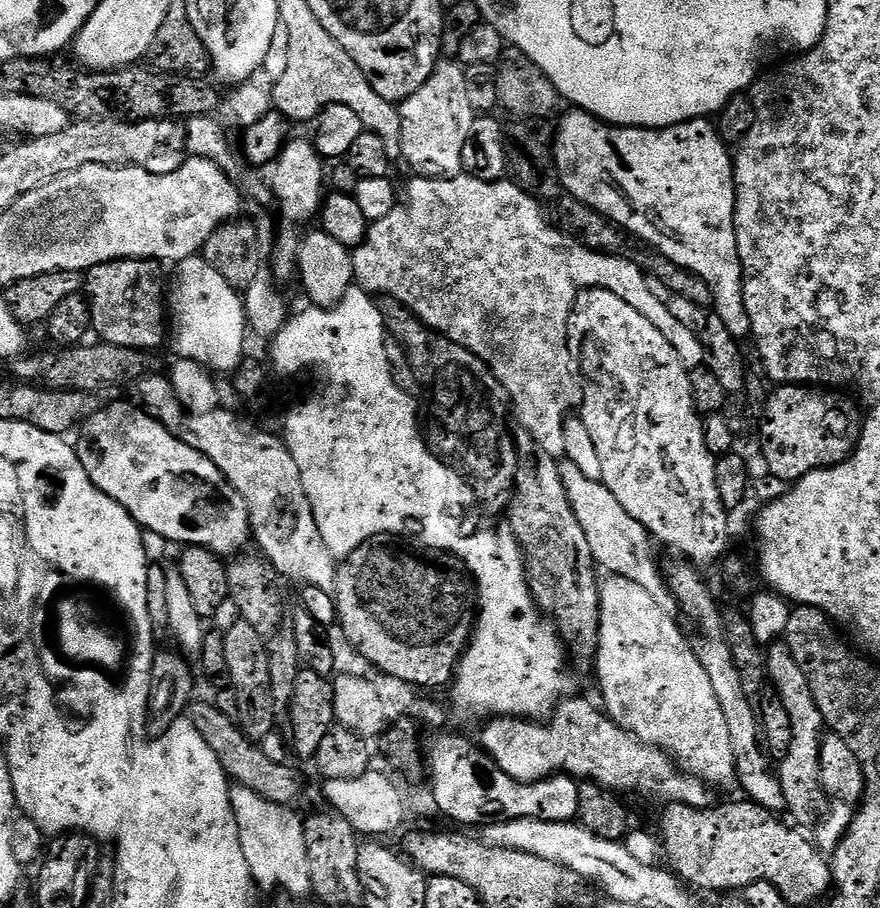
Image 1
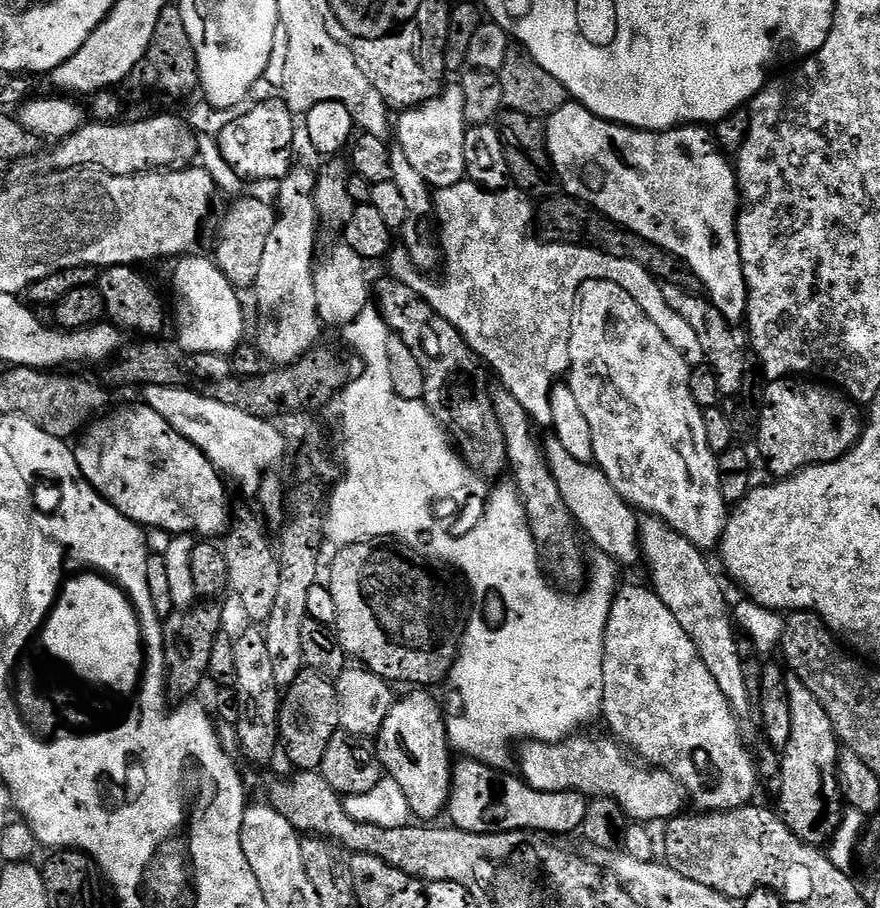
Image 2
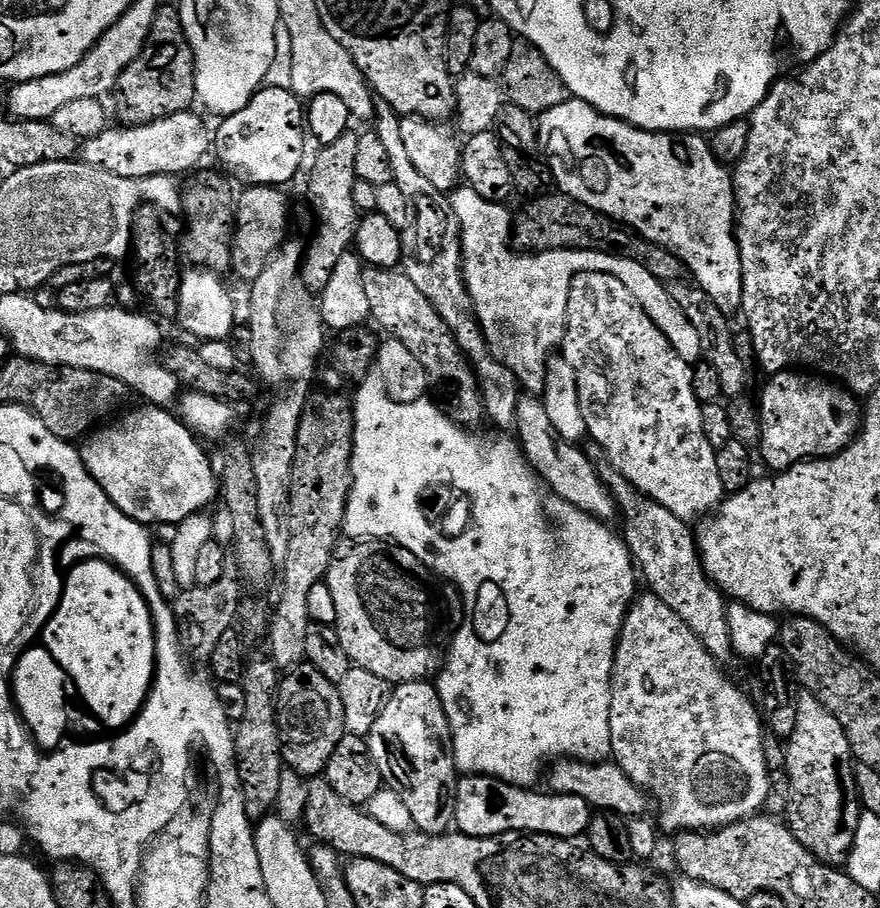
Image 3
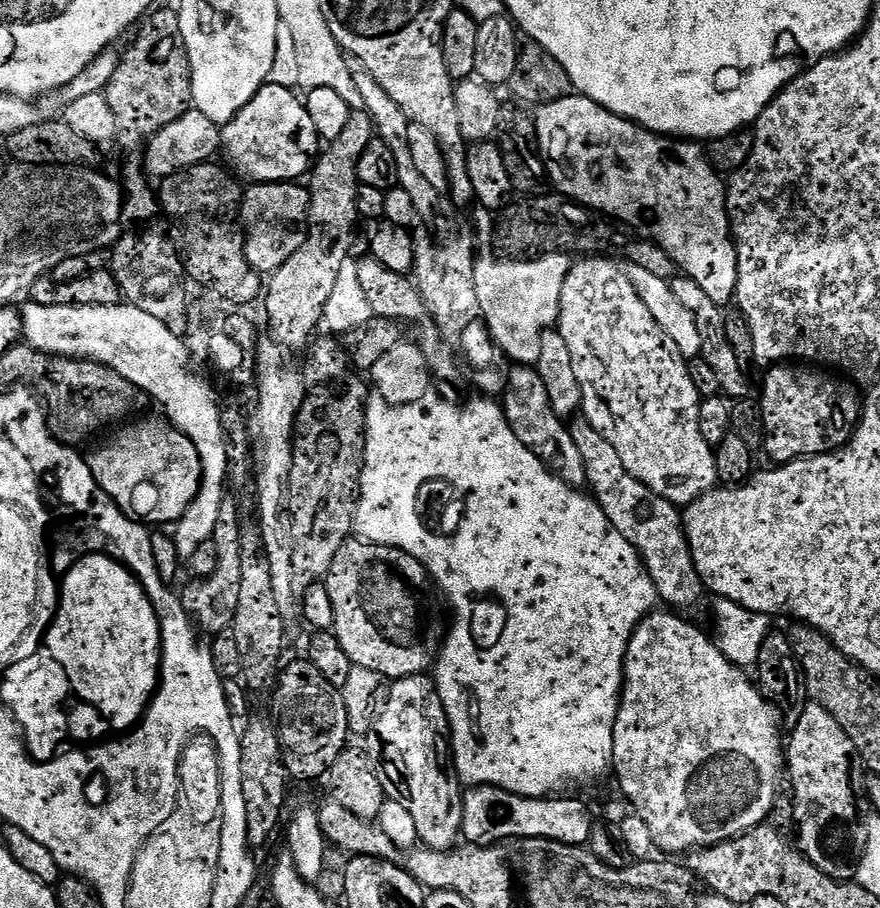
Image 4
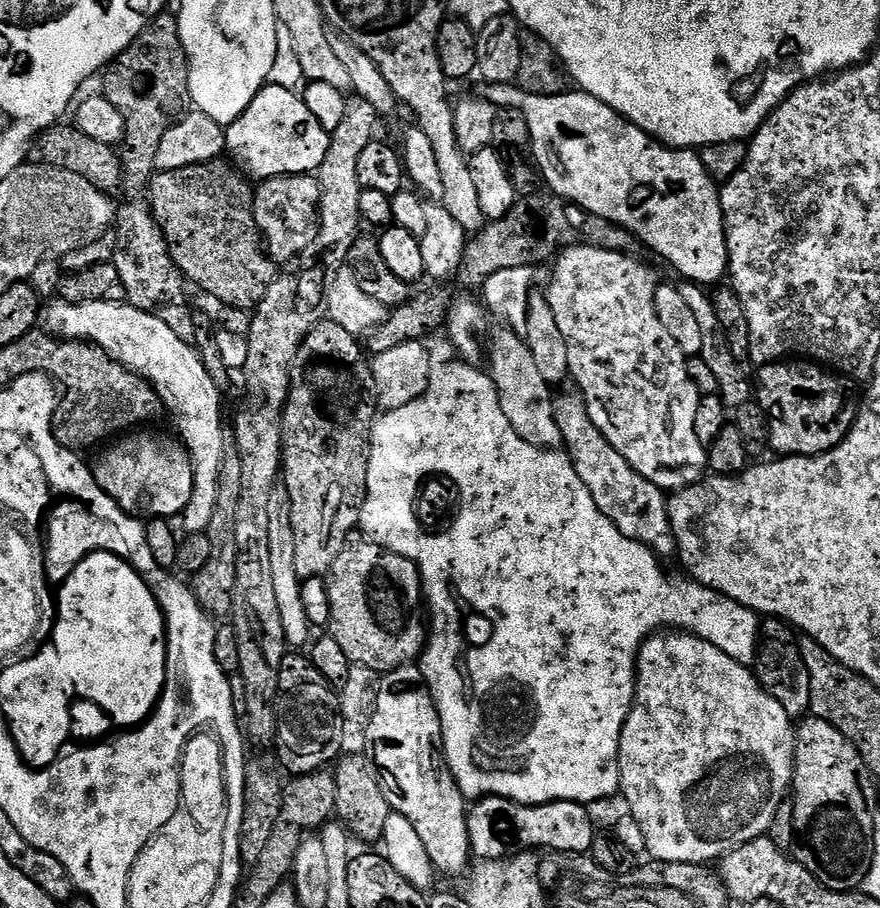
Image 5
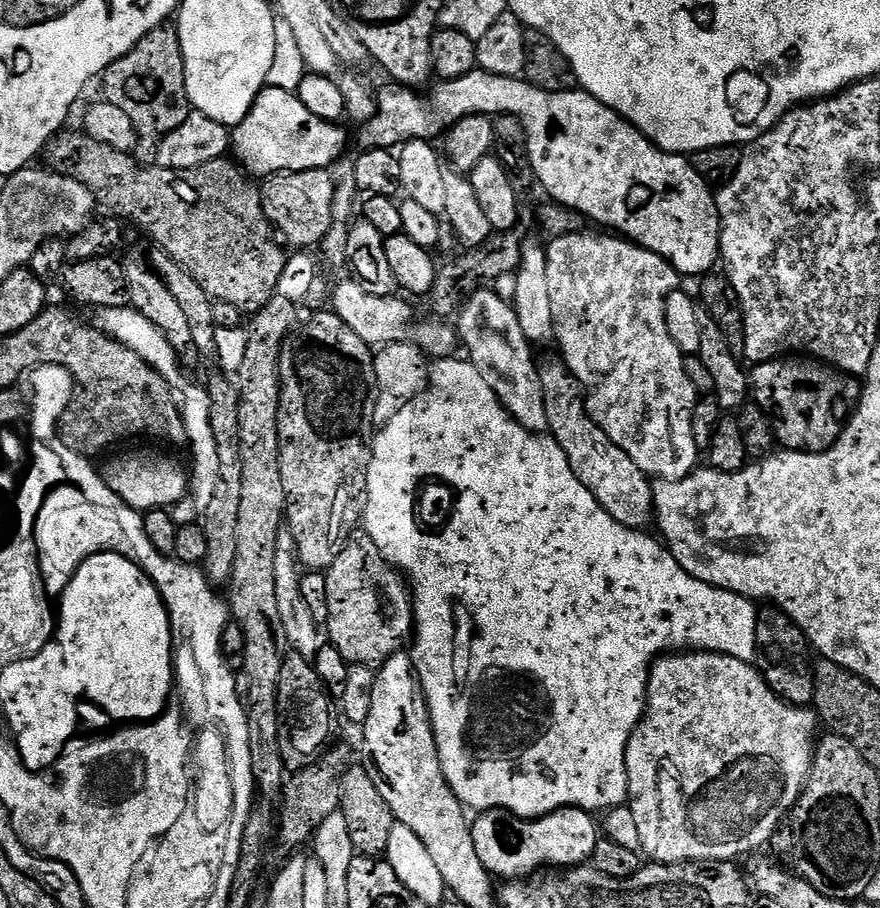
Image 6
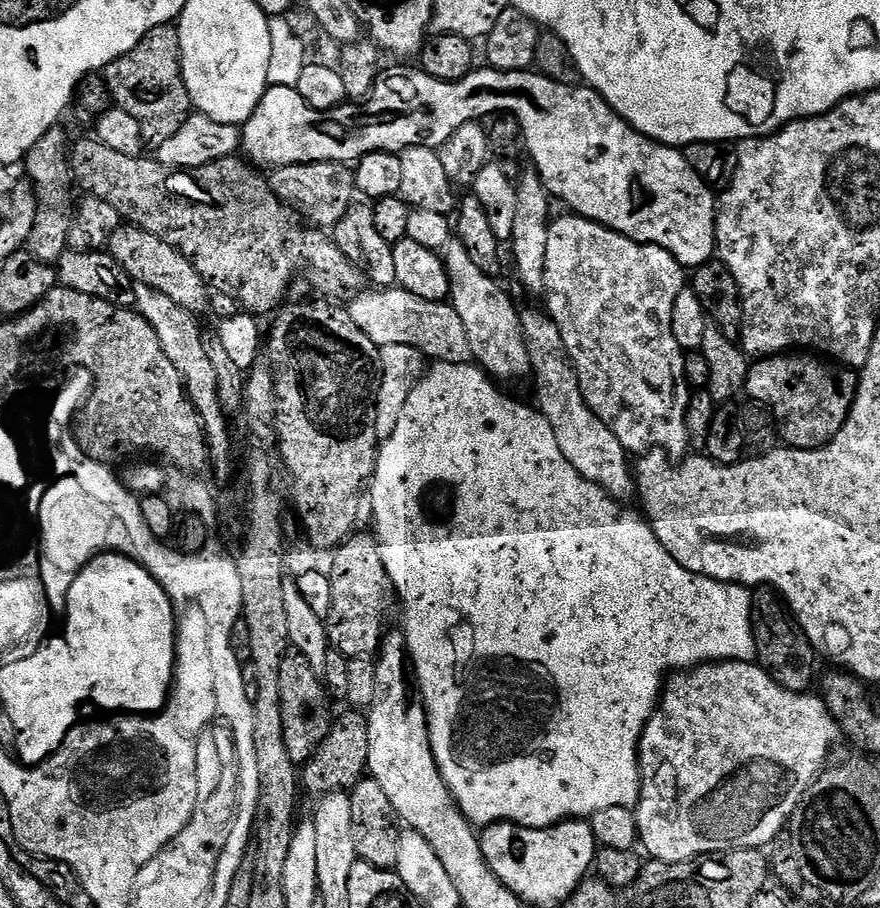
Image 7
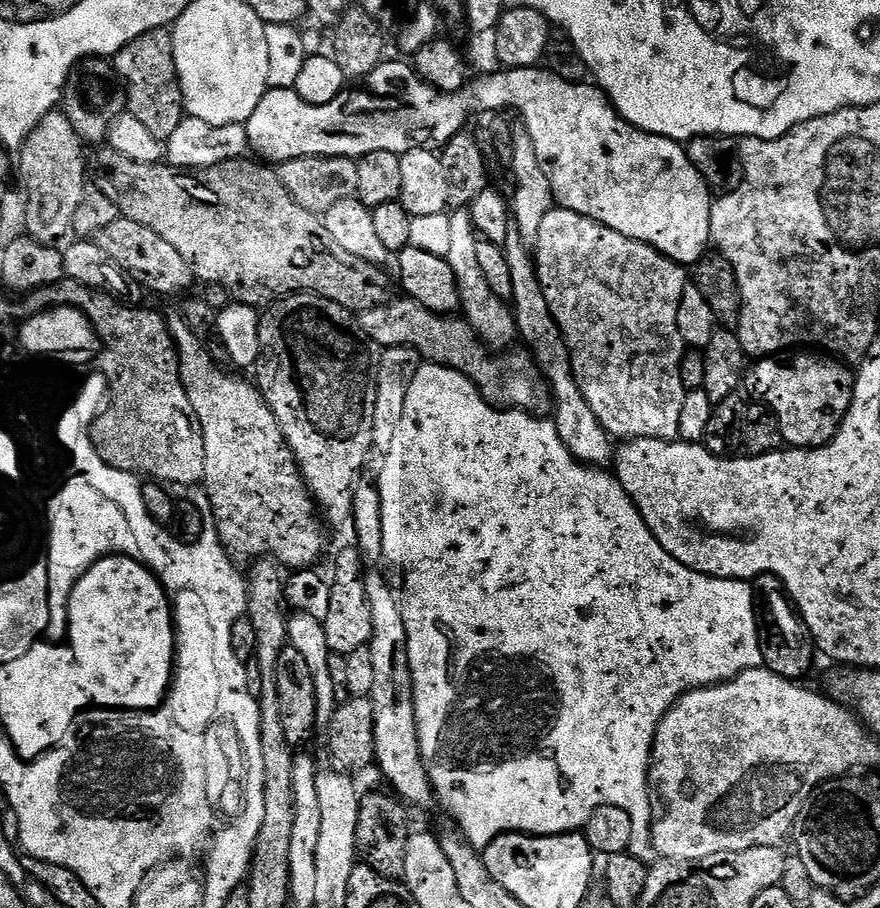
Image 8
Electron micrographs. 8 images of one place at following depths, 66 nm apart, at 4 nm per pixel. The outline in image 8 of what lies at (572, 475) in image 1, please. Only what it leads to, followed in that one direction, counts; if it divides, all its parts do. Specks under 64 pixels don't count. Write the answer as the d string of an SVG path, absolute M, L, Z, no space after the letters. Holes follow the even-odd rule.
M454 212L450 214L451 245L450 254L446 259L450 269L454 270L454 278L457 280L457 290L460 292L460 305L463 319L468 321L479 339L492 350L508 350L517 343L516 313L512 311L509 301L498 298L494 291L490 290L485 275L482 274L481 265L478 263L477 242L478 234L473 226L471 213Z

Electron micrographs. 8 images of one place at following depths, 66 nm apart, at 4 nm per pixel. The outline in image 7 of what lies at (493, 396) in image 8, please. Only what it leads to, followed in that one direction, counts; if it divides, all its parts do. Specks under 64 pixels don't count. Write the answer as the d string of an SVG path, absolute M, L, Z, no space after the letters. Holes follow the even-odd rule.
M393 286L383 290L365 290L351 297L347 310L358 330L362 330L362 334L366 334L377 348L397 344L414 346L414 350L438 364L467 364L472 360L466 326L462 326L462 318L458 318L458 310L454 310L451 303L427 301L402 287Z

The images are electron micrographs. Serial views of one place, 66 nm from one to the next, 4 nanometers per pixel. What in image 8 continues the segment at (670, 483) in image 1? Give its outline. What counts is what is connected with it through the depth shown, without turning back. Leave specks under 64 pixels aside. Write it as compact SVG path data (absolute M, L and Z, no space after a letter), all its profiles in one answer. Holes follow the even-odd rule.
M559 206L552 207L550 214L546 214L546 218L542 222L540 237L534 245L534 259L536 261L536 273L542 286L542 294L546 294L546 302L564 335L578 386L582 390L586 402L590 402L590 410L594 410L598 422L602 422L602 426L608 431L609 436L619 438L621 441L637 440L638 438L677 439L679 437L679 419L686 393L682 382L682 370L680 369L686 345L678 330L678 306L682 302L684 287L690 282L689 277L684 277L685 269L675 260L662 255L657 248L626 238L574 210L566 210Z

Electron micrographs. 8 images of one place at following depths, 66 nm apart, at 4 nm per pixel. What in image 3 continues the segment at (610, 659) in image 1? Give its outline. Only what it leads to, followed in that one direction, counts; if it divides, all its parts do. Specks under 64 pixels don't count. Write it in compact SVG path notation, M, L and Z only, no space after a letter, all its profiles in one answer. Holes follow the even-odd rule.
M644 594L639 597L629 607L628 616L624 620L624 625L620 631L620 641L616 643L616 657L614 658L614 666L612 667L612 701L610 702L610 738L612 739L611 759L626 774L626 778L630 778L639 788L643 788L645 792L652 794L656 791L656 796L660 799L660 804L664 809L660 812L660 820L658 824L665 833L679 834L684 832L703 832L718 828L725 828L731 824L737 824L739 820L749 820L751 816L757 815L764 808L767 800L767 791L770 790L770 778L766 766L766 756L763 754L763 742L766 735L766 725L762 719L762 713L752 700L723 672L721 661L716 660L706 650L706 646L702 646L702 642L698 642L698 638L690 630L690 626L686 626L686 622L682 622L682 618L678 618L678 614L674 614L674 610L670 610L670 606L666 606L657 597L651 594Z

